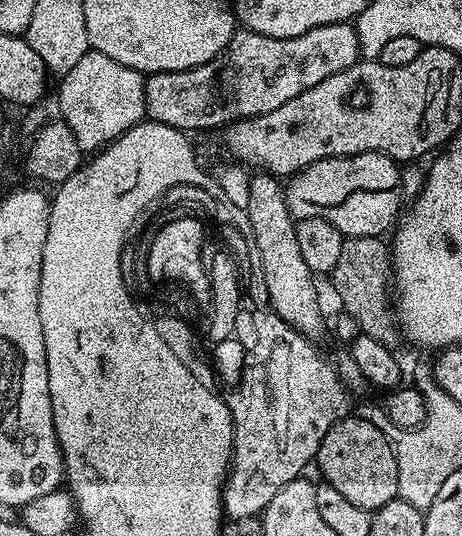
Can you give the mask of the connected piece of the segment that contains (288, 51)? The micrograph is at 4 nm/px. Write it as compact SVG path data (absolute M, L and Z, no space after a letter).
M351 22L317 26L313 30L305 30L305 34L297 38L269 38L265 34L236 30L221 55L208 64L180 72L150 73L144 82L146 119L173 126L188 134L194 133L194 128L219 130L236 118L269 114L269 110L285 106L289 98L297 98L297 94L317 86L317 82L334 81L341 70L349 70L349 66L359 63L360 59L359 39Z

